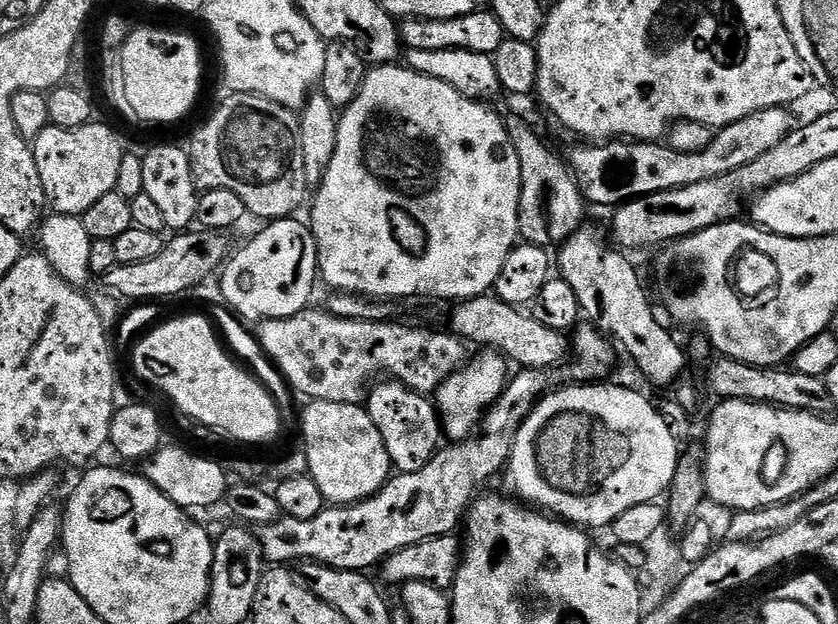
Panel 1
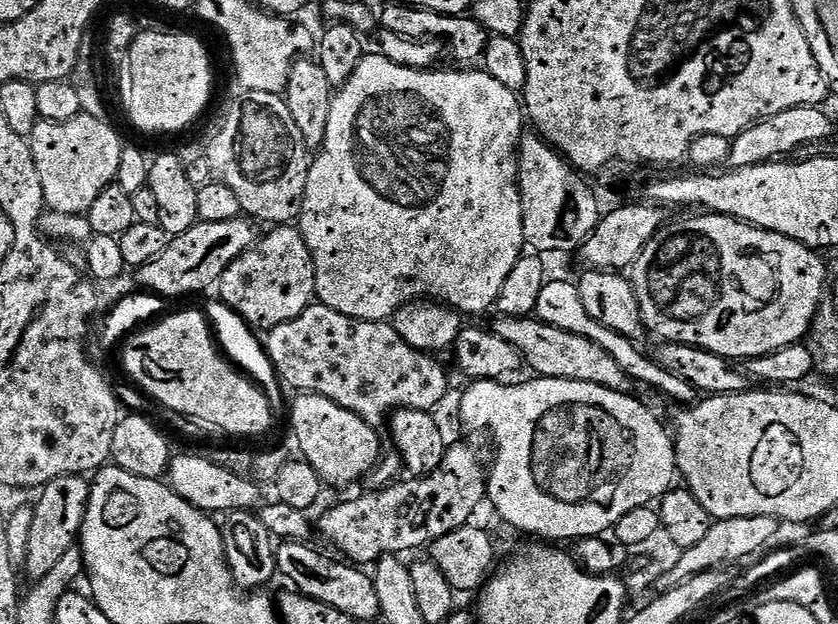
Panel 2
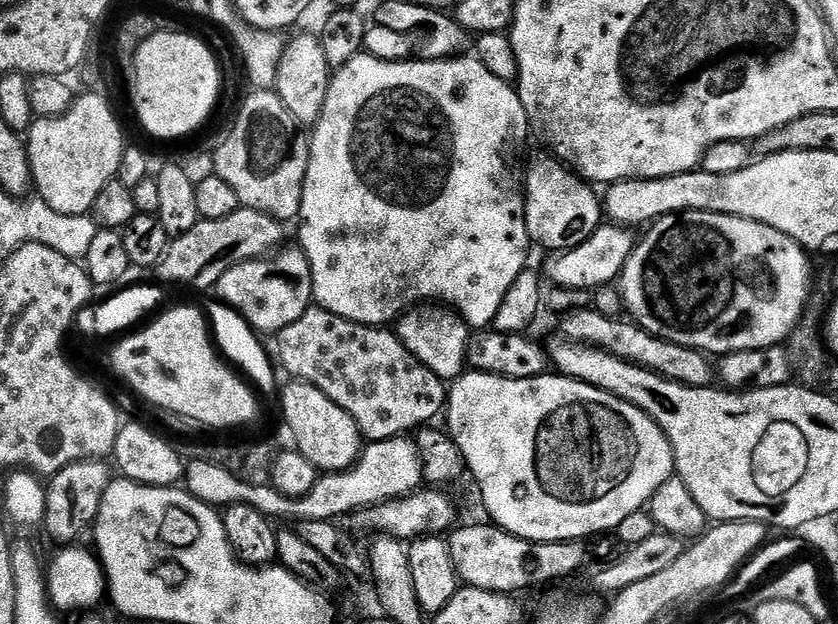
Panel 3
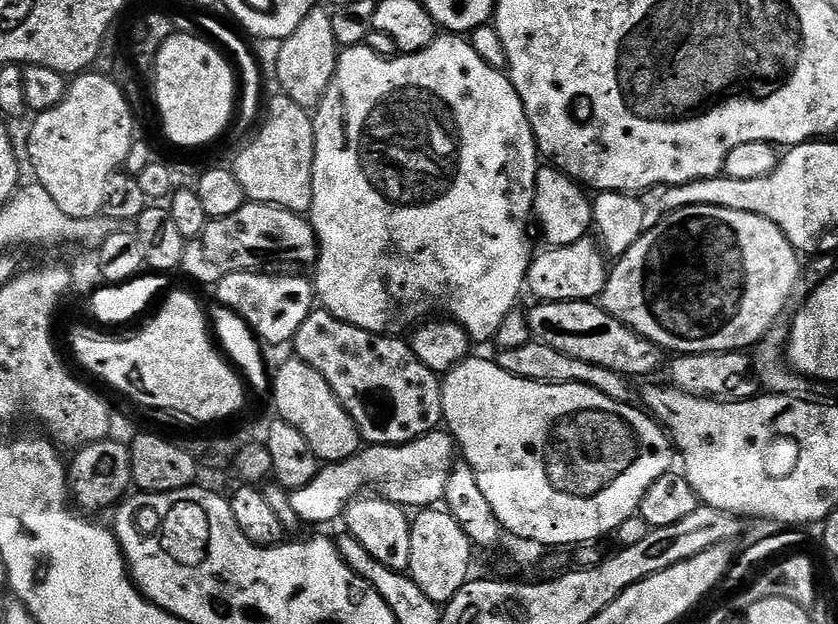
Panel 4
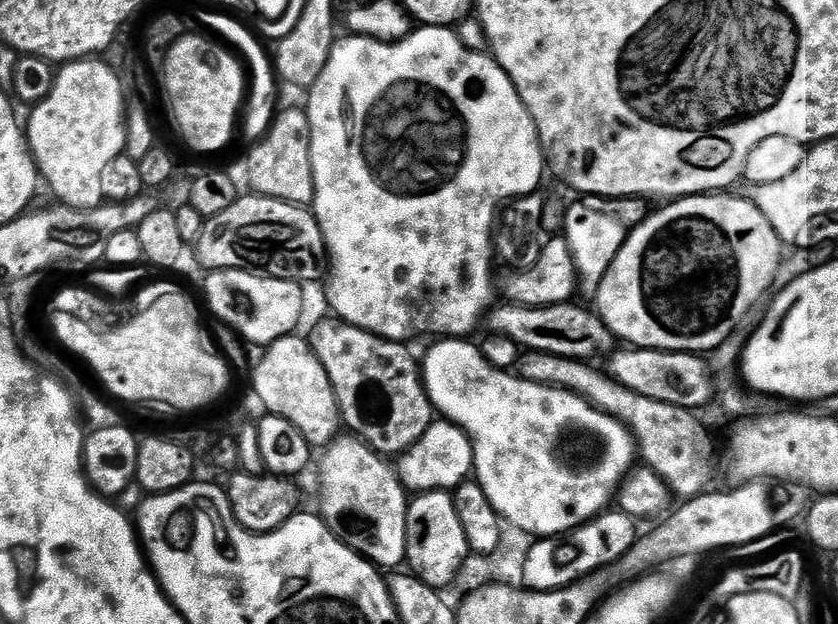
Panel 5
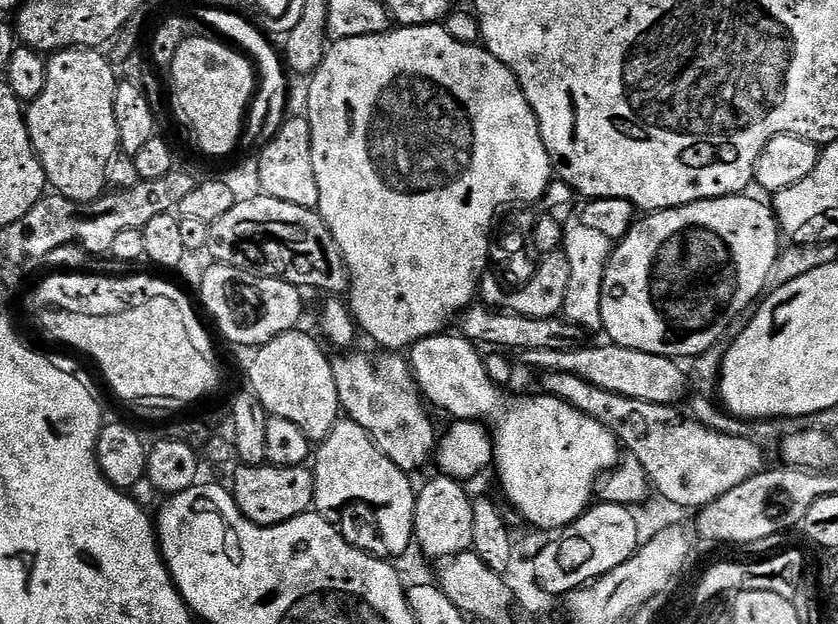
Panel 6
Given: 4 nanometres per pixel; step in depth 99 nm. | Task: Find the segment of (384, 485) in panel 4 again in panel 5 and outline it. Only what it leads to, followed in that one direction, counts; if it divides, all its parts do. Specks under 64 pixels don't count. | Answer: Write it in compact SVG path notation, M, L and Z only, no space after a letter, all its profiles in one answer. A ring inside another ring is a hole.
M445 420L433 421L423 438L408 448L399 460L397 476L412 494L454 490L467 481L474 470L473 448L468 436L456 424Z

